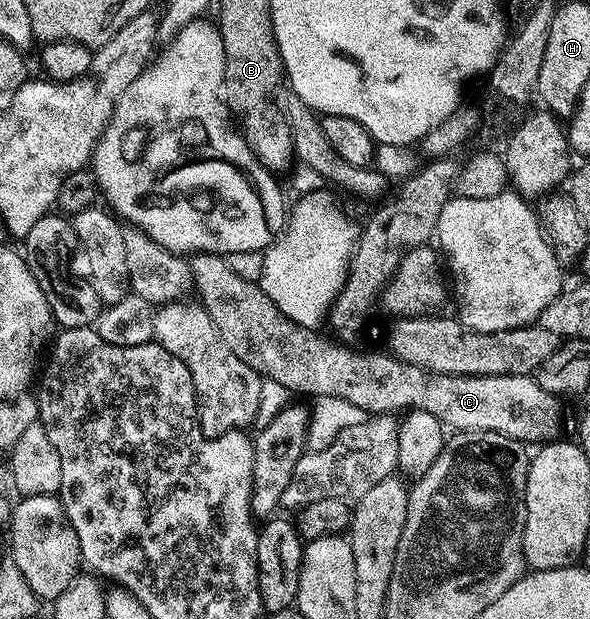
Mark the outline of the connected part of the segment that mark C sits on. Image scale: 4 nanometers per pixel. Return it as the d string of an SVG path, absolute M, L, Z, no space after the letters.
M203 252L194 255L189 260L189 269L193 271L193 285L196 291L201 291L199 303L205 312L211 318L211 322L215 322L215 330L219 330L221 340L227 342L227 346L231 346L231 350L235 354L235 358L239 358L243 362L247 362L247 366L251 366L251 370L258 372L266 381L278 384L281 388L286 388L289 392L302 392L308 398L316 398L319 396L334 396L335 398L343 398L343 402L351 402L351 406L359 406L359 410L363 410L366 414L401 414L406 410L415 412L426 412L431 414L446 429L453 432L502 432L516 440L522 440L527 446L540 446L546 442L552 442L562 435L561 432L561 404L562 401L556 396L552 396L547 390L543 390L543 386L537 384L533 376L452 376L451 374L439 374L438 372L428 372L419 366L411 366L402 360L396 360L394 356L390 356L388 351L381 352L356 352L353 346L345 342L338 342L336 339L328 340L316 328L308 328L307 326L299 326L299 322L291 322L291 318L287 318L287 314L283 314L279 310L279 306L275 306L275 302L271 302L271 298L267 298L267 294L262 290L260 283L244 280L231 265L228 264L226 257L221 254L211 252Z

